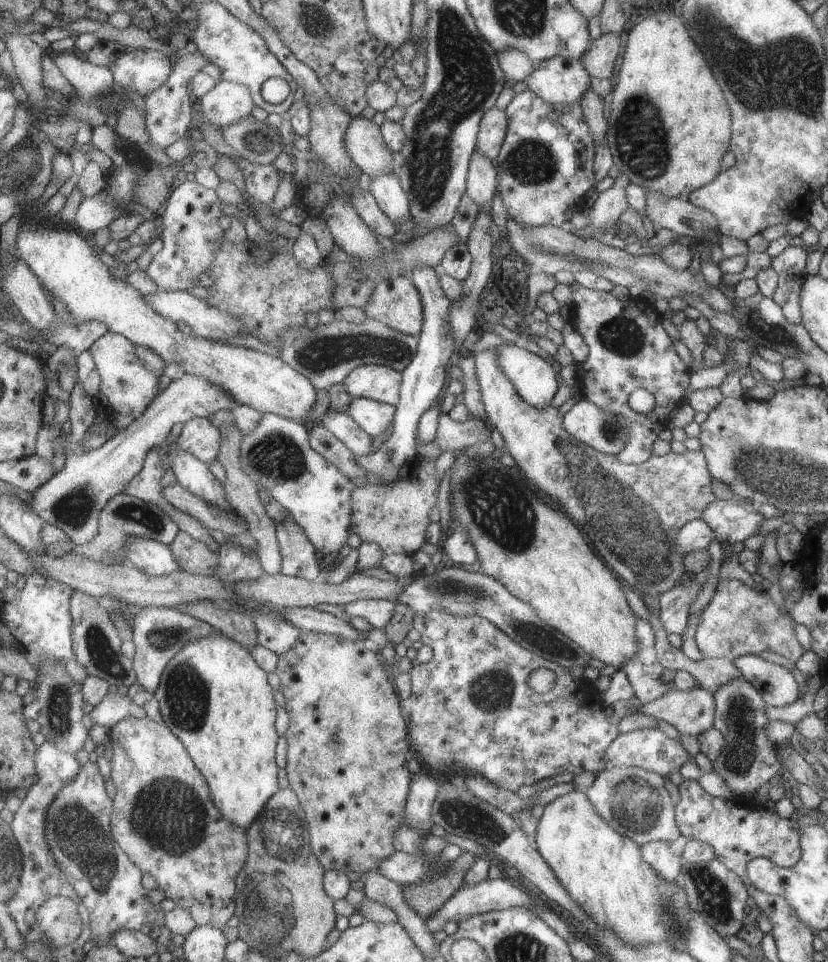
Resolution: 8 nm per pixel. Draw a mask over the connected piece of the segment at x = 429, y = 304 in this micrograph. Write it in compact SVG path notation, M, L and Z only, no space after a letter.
M420 266L415 269L411 276L415 286L421 293L424 304L425 318L424 327L418 336L420 347L418 355L413 362L404 370L401 400L396 406L397 412L394 420L393 434L372 455L356 455L355 460L367 471L381 475L383 485L390 485L395 480L395 472L403 465L409 465L417 456L417 430L419 430L420 418L433 403L439 400L439 394L443 392L447 384L448 368L459 354L456 348L454 330L451 324L451 309L454 302L445 294L440 276L436 267Z

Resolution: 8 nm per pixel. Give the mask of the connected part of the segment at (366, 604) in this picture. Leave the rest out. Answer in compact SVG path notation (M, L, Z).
M363 599L346 604L344 610L348 618L361 616L373 627L384 630L395 616L396 603L385 599Z

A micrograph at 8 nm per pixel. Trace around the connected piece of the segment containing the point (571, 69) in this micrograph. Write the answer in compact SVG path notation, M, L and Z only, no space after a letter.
M553 57L537 63L525 82L531 91L548 103L572 105L580 102L589 90L590 77L581 60Z

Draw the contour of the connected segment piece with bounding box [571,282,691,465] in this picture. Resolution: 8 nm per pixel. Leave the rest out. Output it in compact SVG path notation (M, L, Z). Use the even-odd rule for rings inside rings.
M576 282L571 286L576 308L574 325L588 348L588 357L575 369L581 396L604 411L618 414L621 418L625 417L628 420L628 441L616 457L626 465L641 464L651 458L651 446L657 440L657 434L665 428L671 410L684 402L684 393L690 383L691 370L679 359L677 352L673 349L673 343L661 325L661 315L649 300L631 296L628 300L618 300L609 293L607 287L601 291L594 291ZM637 388L644 388L654 396L653 409L647 414L635 413L627 405L627 397Z

